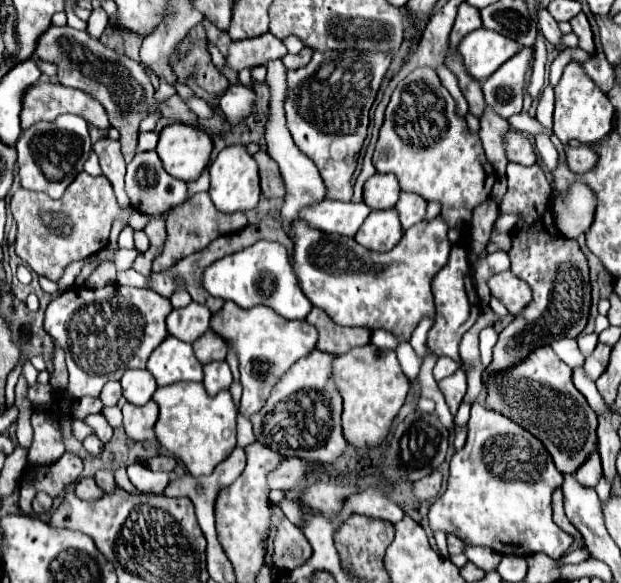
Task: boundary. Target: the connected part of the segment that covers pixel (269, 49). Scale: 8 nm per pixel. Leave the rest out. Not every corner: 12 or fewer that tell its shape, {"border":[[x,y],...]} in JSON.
{"border":[[272,33],[234,41],[226,61],[234,71],[282,59]]}

